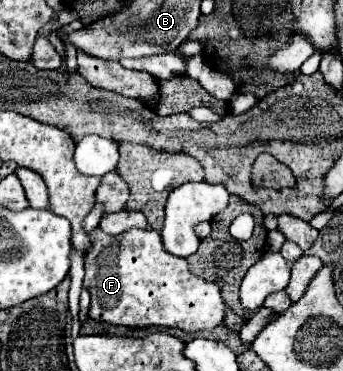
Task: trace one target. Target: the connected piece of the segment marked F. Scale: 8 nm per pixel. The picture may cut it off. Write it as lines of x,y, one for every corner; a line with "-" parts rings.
99,227
91,233
93,247
85,253
85,279
83,285
91,293
89,317
97,321
107,321
111,325
125,327
177,327
187,333
215,329
223,323
225,303
221,299
219,287
205,279
197,279
187,267
187,259
169,255
161,243
161,235
155,229
131,229
121,235
107,235

